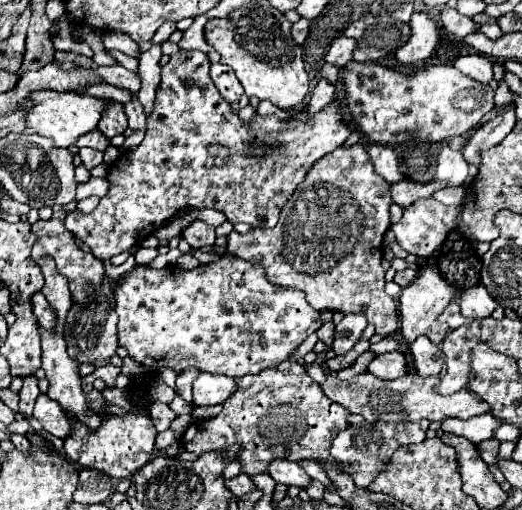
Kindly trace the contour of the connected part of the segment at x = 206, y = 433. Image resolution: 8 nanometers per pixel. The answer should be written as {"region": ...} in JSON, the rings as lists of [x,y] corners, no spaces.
{"region":[[[286,361],[278,367],[260,371],[258,375],[238,377],[236,383],[238,389],[224,401],[224,409],[218,417],[194,421],[186,429],[182,437],[186,451],[202,455],[238,443],[242,445],[242,471],[248,475],[264,473],[274,459],[312,459],[324,467],[334,465],[340,471],[346,471],[344,463],[334,463],[334,459],[330,459],[330,443],[338,431],[344,431],[350,425],[350,413],[324,395],[322,387],[306,373],[304,365]]]}

